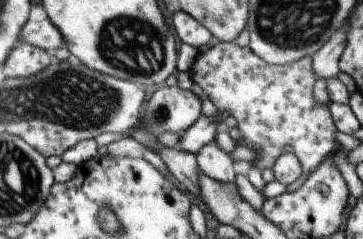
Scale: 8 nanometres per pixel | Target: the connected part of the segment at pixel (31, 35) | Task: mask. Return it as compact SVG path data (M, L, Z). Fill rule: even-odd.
M48 18L39 22L27 21L26 25L23 25L20 30L19 38L17 44L23 41L45 52L60 48L61 43L64 41L59 34L58 28L51 24Z

